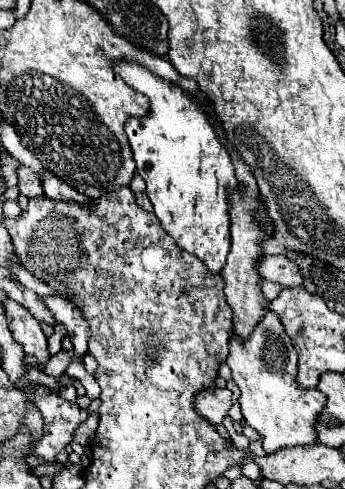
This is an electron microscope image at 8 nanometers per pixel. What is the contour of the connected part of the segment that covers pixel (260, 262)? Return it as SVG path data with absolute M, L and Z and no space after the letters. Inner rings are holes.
M262 256L256 260L256 272L260 278L270 280L274 284L280 284L282 288L288 286L300 286L300 270L296 270L296 264L290 262L284 256Z

